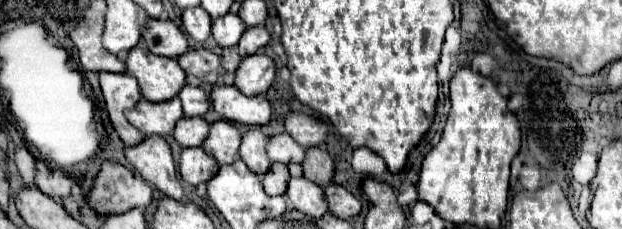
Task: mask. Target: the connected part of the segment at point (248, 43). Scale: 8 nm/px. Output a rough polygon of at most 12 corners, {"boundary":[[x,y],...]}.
{"boundary":[[264,26],[246,28],[240,56],[264,50],[270,34]]}

